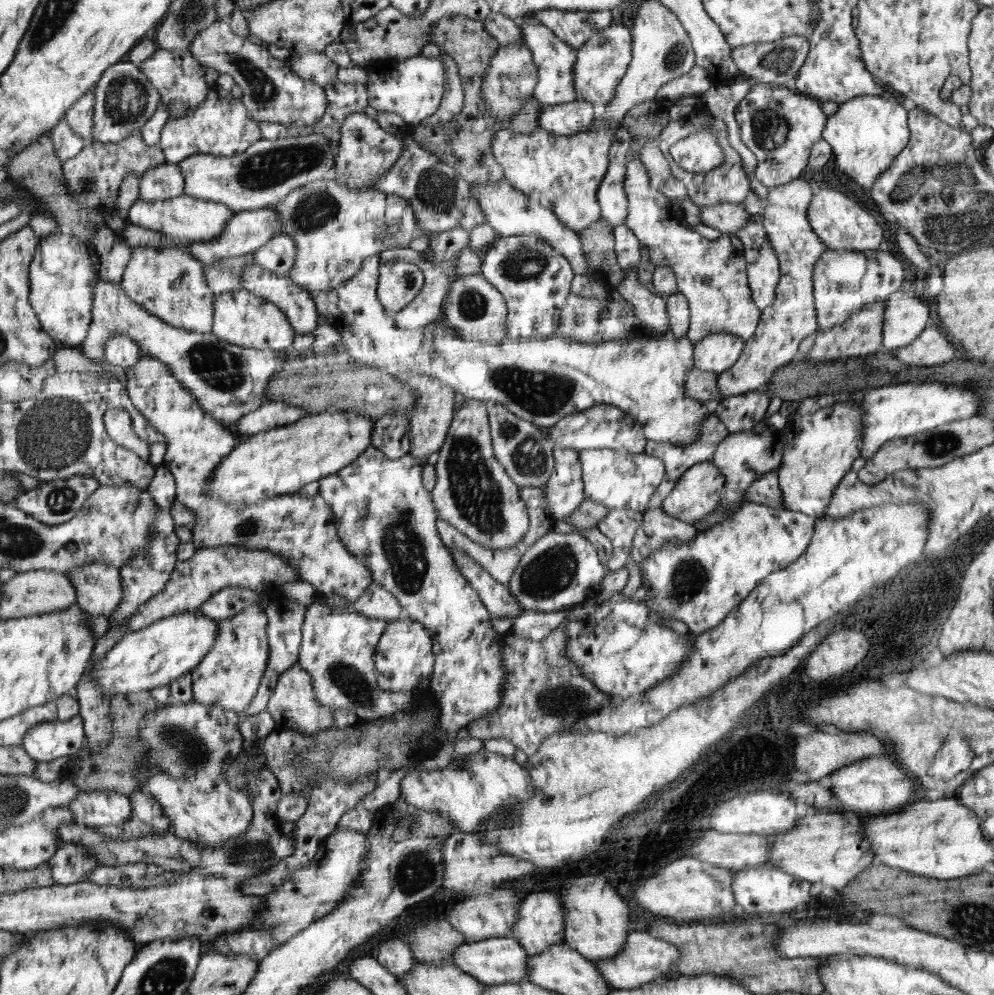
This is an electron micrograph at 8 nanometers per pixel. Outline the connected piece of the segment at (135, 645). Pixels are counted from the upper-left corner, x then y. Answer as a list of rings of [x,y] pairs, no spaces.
[[[184,612],[177,615],[167,616],[166,619],[160,619],[156,623],[143,628],[139,631],[130,631],[119,644],[116,644],[112,651],[106,653],[102,660],[96,660],[94,657],[87,669],[92,669],[90,677],[96,677],[96,683],[100,683],[100,687],[104,688],[110,700],[116,695],[136,693],[141,695],[144,691],[149,691],[153,688],[163,687],[164,684],[176,680],[188,672],[194,671],[199,666],[200,661],[211,652],[216,641],[216,636],[219,635],[220,620],[212,619],[202,613]]]

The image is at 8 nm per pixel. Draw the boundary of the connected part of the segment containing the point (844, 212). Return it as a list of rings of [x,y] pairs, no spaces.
[[[822,188],[812,196],[808,206],[808,221],[814,233],[828,249],[864,252],[881,250],[888,245],[888,242],[884,244],[882,240],[884,234],[874,216],[862,210],[856,202],[846,198],[842,192],[832,188]]]

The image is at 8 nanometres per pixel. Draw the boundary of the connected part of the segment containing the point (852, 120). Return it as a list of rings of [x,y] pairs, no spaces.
[[[876,95],[855,96],[840,104],[838,111],[827,117],[822,131],[822,138],[831,146],[837,169],[870,189],[909,142],[908,109],[909,106],[893,98]]]

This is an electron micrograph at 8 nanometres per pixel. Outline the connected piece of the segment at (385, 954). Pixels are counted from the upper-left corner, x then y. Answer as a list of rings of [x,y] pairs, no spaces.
[[[386,940],[378,946],[378,956],[380,964],[384,964],[384,968],[392,968],[398,978],[403,978],[407,972],[414,972],[417,961],[412,951],[408,948],[408,944],[400,942],[400,940]]]

